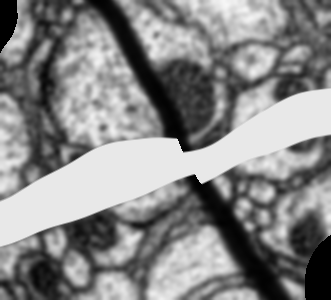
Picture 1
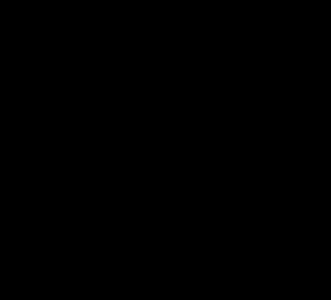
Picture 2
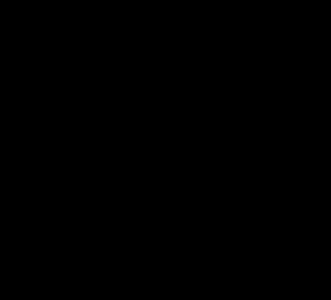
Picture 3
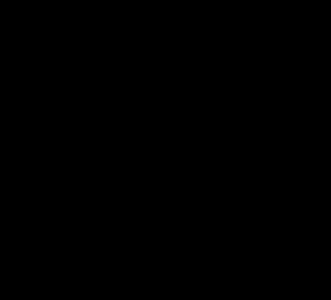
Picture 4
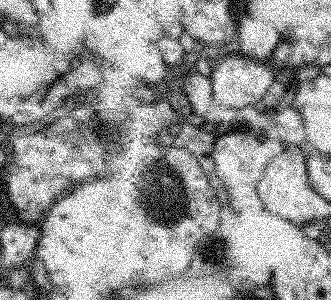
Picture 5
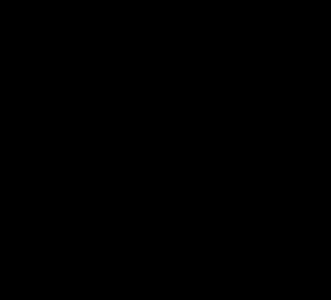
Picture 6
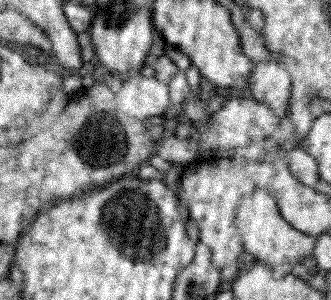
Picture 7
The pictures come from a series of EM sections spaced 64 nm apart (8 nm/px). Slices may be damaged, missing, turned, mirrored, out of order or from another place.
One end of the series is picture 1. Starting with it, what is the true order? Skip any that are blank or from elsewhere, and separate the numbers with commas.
1, 5, 7

